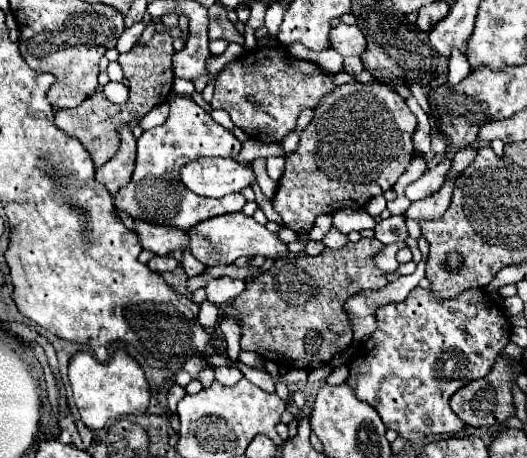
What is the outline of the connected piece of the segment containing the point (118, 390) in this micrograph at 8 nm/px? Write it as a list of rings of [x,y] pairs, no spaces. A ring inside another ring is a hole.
[[[115,350],[111,360],[105,364],[99,362],[89,352],[75,352],[69,362],[69,382],[73,388],[73,396],[75,396],[81,420],[91,430],[103,428],[111,418],[119,418],[127,414],[133,414],[133,416],[145,414],[151,398],[141,366],[125,350]]]

